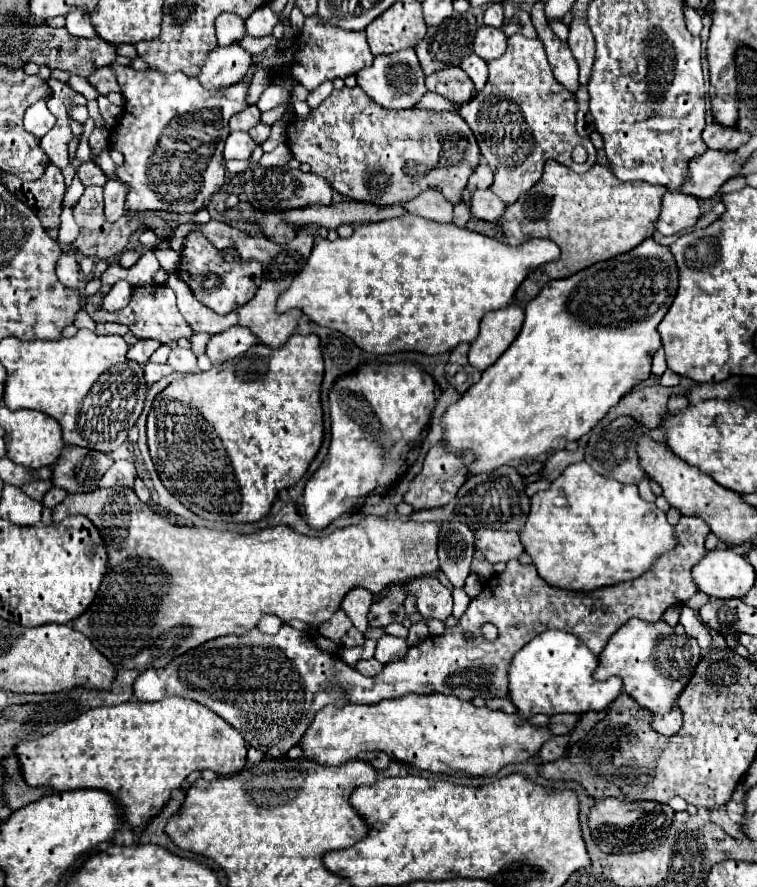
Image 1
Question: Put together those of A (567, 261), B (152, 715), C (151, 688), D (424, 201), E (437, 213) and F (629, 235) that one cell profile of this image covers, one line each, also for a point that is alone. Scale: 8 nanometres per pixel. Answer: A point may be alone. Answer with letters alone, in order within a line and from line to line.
A F
B
C
D E

